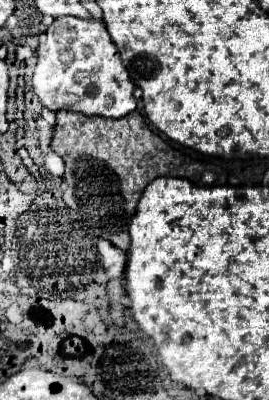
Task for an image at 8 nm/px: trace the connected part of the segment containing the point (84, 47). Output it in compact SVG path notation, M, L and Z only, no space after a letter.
M59 17L39 35L37 53L39 61L33 73L33 91L51 111L67 109L85 115L125 117L137 107L133 97L135 85L121 65L117 47L103 21L95 17Z

